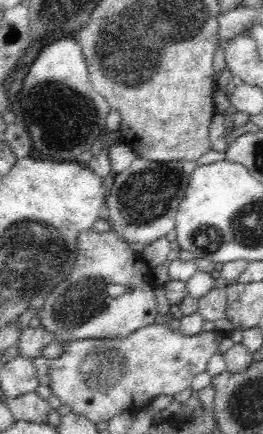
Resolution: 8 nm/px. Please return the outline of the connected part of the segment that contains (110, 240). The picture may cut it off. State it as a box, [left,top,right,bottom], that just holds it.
[17,230,158,342]

